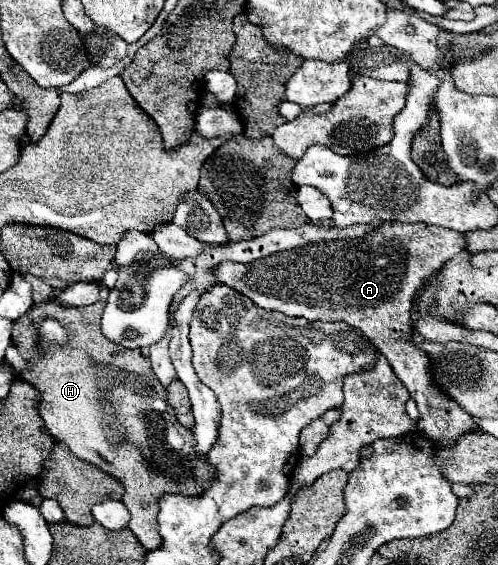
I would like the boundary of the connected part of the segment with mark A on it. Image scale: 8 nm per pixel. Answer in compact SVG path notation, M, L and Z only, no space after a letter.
M389 223L383 225L373 235L367 235L363 239L353 241L329 241L329 243L313 243L305 245L301 249L277 253L271 257L265 257L261 261L255 261L253 265L241 265L225 261L215 269L215 277L223 283L233 287L235 291L247 295L257 307L269 309L269 311L283 311L289 317L305 317L309 321L345 321L351 327L361 329L369 341L389 359L395 375L399 381L407 387L411 399L415 399L417 409L421 413L421 419L417 421L417 431L427 435L427 439L433 439L437 443L455 441L461 435L469 431L477 431L479 425L473 421L469 413L465 413L461 407L457 407L455 401L447 399L433 383L433 377L429 375L429 357L425 351L413 347L413 331L411 331L411 307L413 299L417 295L417 289L429 277L435 273L447 259L461 255L467 251L467 233L451 231L437 225L427 223Z

